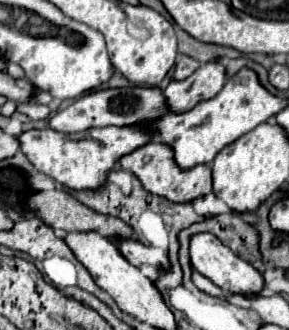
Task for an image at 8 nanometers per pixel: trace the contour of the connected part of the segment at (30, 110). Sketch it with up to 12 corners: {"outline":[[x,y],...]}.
{"outline":[[36,102],[18,104],[30,120],[48,118],[50,108]]}

